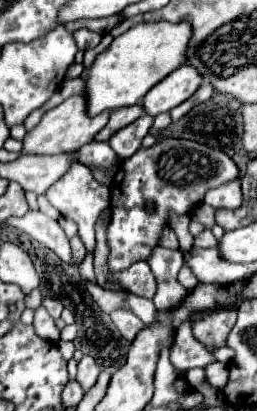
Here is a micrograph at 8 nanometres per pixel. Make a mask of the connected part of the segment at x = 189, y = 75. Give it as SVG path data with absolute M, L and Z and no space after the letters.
M182 64L178 70L168 74L158 86L154 86L142 100L144 110L152 116L172 110L174 106L186 102L202 84L202 74L194 70L194 66Z

